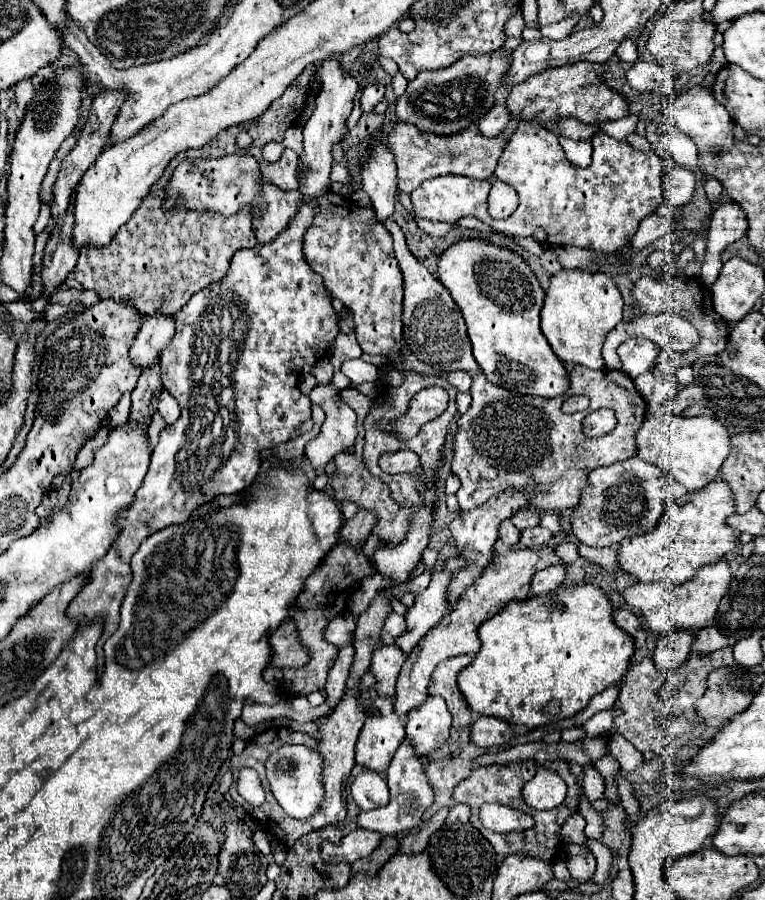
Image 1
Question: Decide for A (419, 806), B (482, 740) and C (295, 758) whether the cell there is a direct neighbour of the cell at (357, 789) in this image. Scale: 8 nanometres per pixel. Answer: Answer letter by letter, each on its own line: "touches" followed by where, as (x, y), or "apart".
A: touches (388, 799)
B: apart
C: apart

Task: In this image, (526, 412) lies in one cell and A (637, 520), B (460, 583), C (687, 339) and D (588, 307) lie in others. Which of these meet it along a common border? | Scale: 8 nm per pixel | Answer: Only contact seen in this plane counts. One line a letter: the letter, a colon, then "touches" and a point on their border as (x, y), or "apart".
A: touches (595, 468)
B: touches (499, 495)
C: touches (613, 370)
D: touches (590, 368)

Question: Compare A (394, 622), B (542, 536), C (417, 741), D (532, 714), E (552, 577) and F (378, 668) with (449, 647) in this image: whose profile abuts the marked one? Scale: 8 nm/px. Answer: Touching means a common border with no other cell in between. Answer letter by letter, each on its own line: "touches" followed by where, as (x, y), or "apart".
A: apart
B: touches (532, 548)
C: touches (417, 706)
D: touches (491, 618)
E: touches (539, 570)
F: touches (397, 677)

